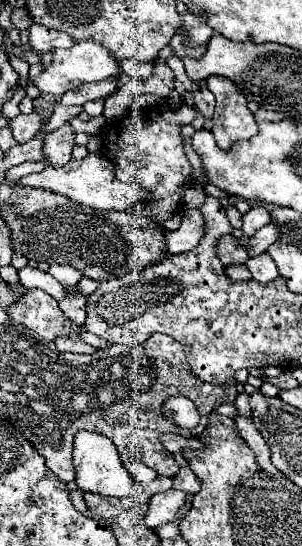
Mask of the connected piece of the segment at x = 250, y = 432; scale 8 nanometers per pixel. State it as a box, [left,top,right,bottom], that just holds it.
[236,416,280,476]

